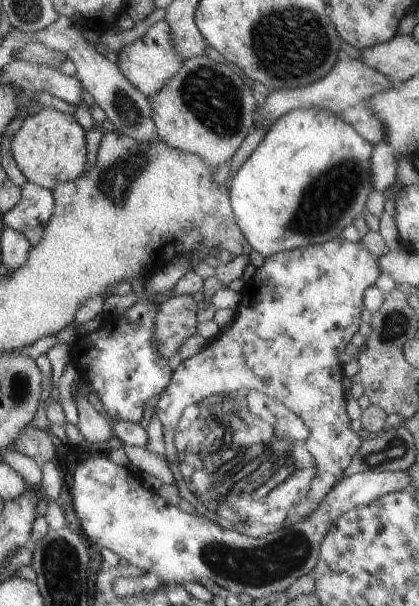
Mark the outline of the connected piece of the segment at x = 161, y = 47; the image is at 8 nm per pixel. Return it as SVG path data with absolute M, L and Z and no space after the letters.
M165 19L152 24L142 38L134 40L122 48L118 55L117 66L127 80L146 97L158 93L164 84L171 80L183 66L185 60L175 50L172 26Z

